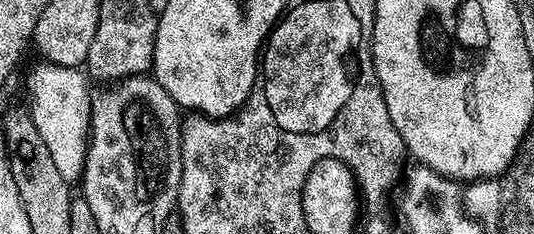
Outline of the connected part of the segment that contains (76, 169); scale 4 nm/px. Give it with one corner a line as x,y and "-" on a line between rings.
39,63
39,67
30,76
30,104
28,111
36,130
40,130
40,139
48,146
49,152
60,174
65,180
78,182
82,179
82,163
86,160
86,142
90,139
90,101
92,92
86,89
88,76
81,67
65,68
59,64

